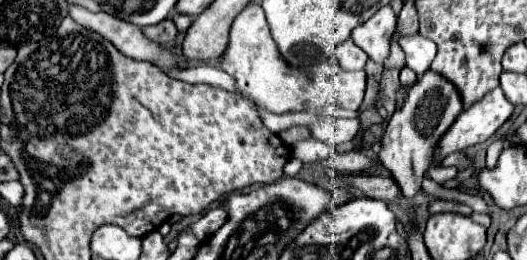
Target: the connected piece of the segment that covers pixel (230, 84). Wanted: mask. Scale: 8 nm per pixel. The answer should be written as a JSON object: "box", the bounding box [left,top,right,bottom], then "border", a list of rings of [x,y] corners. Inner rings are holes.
{"box":[166,66,242,96],"border":[[[198,66],[198,68],[186,68],[182,72],[166,72],[166,74],[172,76],[172,78],[180,78],[184,82],[194,82],[194,84],[206,82],[214,88],[222,88],[226,92],[242,96],[240,90],[236,88],[236,80],[230,78],[230,74],[226,74],[224,70],[218,70],[214,66]]]}

